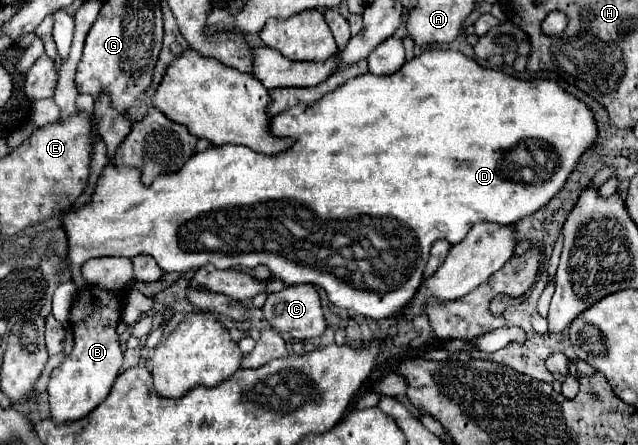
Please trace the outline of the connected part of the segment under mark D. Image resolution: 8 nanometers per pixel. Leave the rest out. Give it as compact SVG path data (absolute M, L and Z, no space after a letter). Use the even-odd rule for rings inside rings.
M426 50L414 60L406 62L402 70L390 76L374 76L366 72L346 82L346 86L340 86L338 90L334 90L334 94L326 94L326 98L322 98L314 106L294 106L286 110L284 114L272 118L270 126L272 126L272 132L276 132L278 136L290 136L296 140L296 144L276 156L266 156L242 145L226 144L218 148L208 148L204 152L196 152L194 158L186 162L184 170L174 172L174 174L162 174L162 178L156 178L152 186L144 186L140 182L138 170L116 168L114 164L106 166L97 182L92 202L82 206L80 210L70 210L64 218L66 234L70 234L68 256L72 260L72 276L74 276L72 280L76 282L76 286L88 284L80 276L80 266L86 260L96 258L96 256L134 258L138 254L150 254L154 256L154 260L164 272L188 272L188 270L204 268L206 264L212 264L220 270L242 266L242 264L246 268L266 264L272 276L284 280L286 284L322 286L330 302L338 308L354 310L356 314L370 316L374 320L392 318L412 300L412 294L416 294L422 282L422 272L428 262L432 242L442 240L442 238L448 242L460 242L476 222L496 222L500 226L512 226L532 216L534 212L544 208L564 188L568 176L572 174L572 170L576 168L584 152L590 150L590 146L594 146L598 138L598 126L596 126L592 108L586 102L578 100L574 94L562 90L558 82L550 78L522 80L522 78L508 76L500 70L482 68L480 64L476 64L474 60L466 58L462 52L456 52L456 50ZM536 148L542 148L540 152L546 152L544 162L540 160L540 152Z

